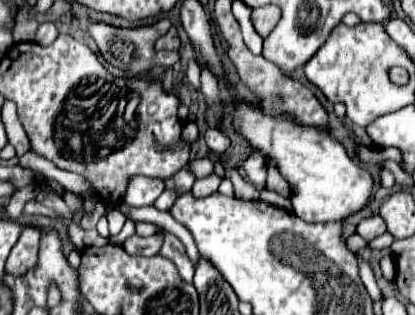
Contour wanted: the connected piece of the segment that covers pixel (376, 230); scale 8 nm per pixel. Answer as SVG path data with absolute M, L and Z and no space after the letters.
M379 215L367 217L367 219L363 219L363 221L357 225L357 233L359 233L363 239L367 239L367 241L383 235L385 231L387 231L387 229L385 229L385 221L383 221Z

